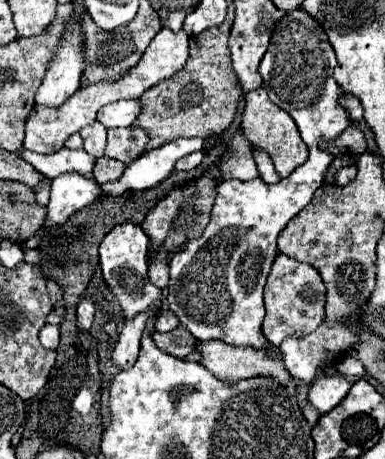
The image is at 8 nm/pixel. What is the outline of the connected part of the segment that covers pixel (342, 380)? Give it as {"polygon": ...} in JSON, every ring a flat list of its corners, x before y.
{"polygon":[[338,373,320,375,320,377,316,377,316,381,312,383,312,387,308,391,308,401,320,413,328,413,348,395,350,387,352,387,352,383,344,375,338,375]]}

